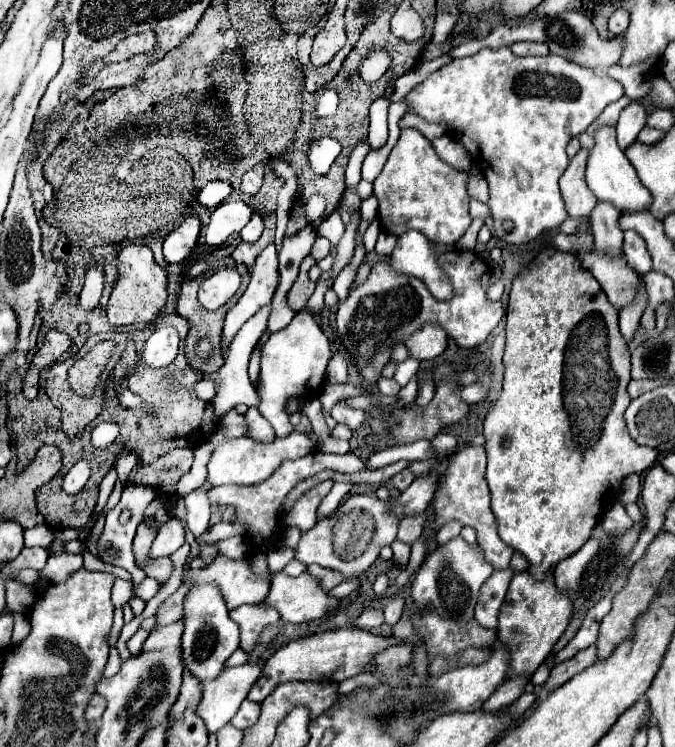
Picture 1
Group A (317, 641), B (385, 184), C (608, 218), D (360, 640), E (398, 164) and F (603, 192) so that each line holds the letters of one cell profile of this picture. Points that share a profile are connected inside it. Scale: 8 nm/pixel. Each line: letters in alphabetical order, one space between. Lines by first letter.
A D
B E
C
F

